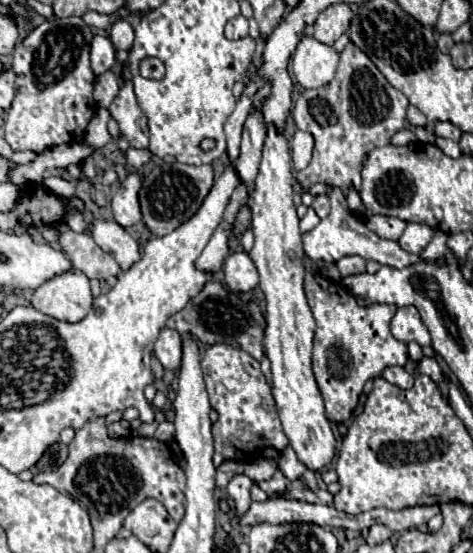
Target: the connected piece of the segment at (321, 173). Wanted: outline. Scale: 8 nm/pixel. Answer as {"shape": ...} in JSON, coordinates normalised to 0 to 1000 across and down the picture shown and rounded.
{"shape":[[[736,78],[719,96],[715,128],[702,154],[719,165],[689,165],[689,154],[677,161],[643,161],[622,186],[617,208],[630,233],[664,244],[660,291],[643,309],[626,313],[626,327],[643,345],[668,331],[685,331],[719,338],[723,349],[736,353],[740,338],[761,345],[761,309],[774,277],[820,262],[829,244],[854,233],[863,179],[816,146],[778,99],[748,78]]]}

